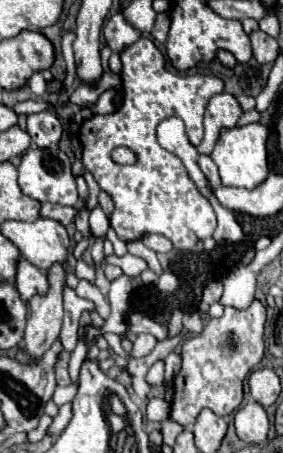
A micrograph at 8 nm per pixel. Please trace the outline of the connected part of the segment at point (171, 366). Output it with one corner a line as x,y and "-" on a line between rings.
170,352
166,356
164,364
166,364
166,380
168,380
168,390
166,390
166,396
164,398
166,398
166,402
170,402
172,400
172,378
180,370
180,356
176,352

